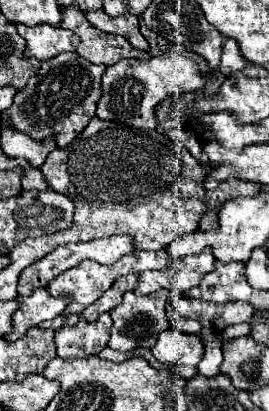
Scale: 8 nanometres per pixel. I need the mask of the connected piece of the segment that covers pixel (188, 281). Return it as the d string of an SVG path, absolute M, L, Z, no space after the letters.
M206 249L198 255L190 255L180 261L174 261L166 271L140 273L140 281L134 291L138 295L146 295L146 293L160 291L160 289L184 293L210 271L214 271L214 255L212 255L212 251Z

